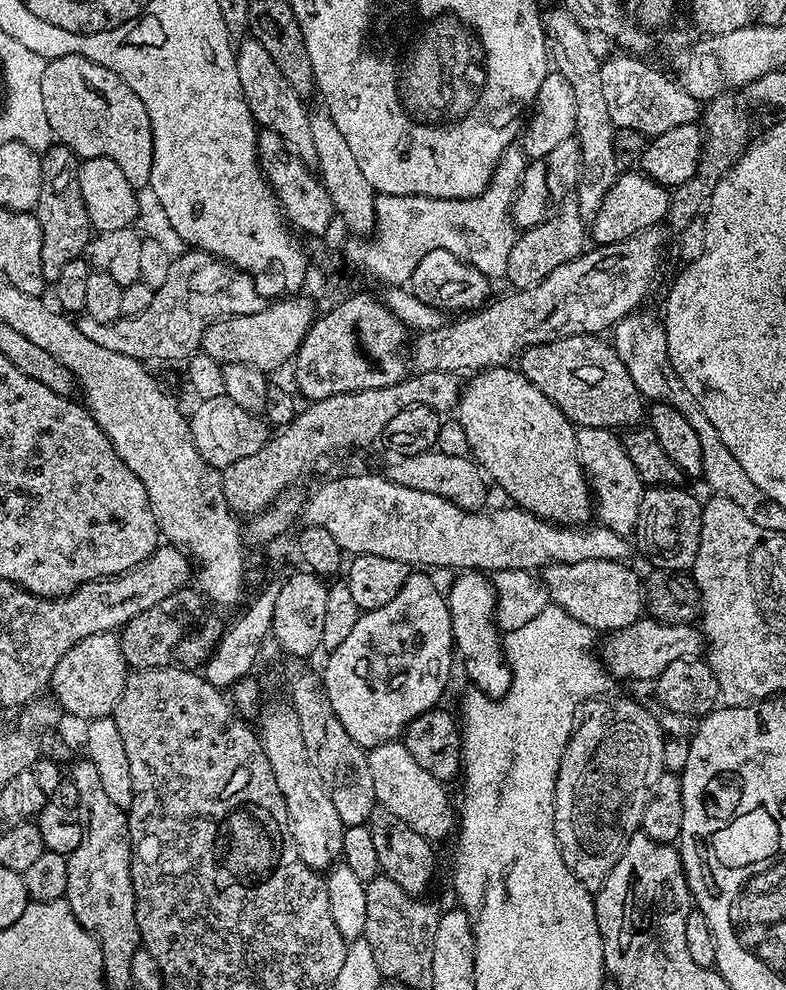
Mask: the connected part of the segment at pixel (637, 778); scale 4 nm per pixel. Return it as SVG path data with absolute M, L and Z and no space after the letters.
M600 702L593 703L588 713L584 716L584 721L577 723L572 729L572 737L568 739L566 750L562 754L562 762L560 769L556 775L556 805L554 806L554 830L556 831L556 841L560 847L562 858L566 862L566 866L576 877L581 880L589 890L598 890L606 882L606 878L614 870L614 866L618 862L618 858L622 858L622 854L626 850L626 846L630 842L630 838L641 831L643 822L643 812L646 810L649 796L652 795L653 788L659 782L661 776L665 774L664 767L664 739L665 733L662 731L661 725L644 709L639 708L636 704L604 704Z

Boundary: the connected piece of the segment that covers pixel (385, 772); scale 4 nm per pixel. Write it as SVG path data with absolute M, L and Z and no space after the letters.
M393 742L390 744L381 744L378 748L373 748L368 752L368 765L370 766L370 774L374 778L374 792L376 794L377 805L381 809L385 808L389 817L395 817L410 826L418 834L425 837L431 842L444 840L448 835L453 835L454 829L458 824L458 816L454 811L454 804L448 801L448 792L445 785L438 778L434 778L434 774L426 774L426 770L422 770L422 766L418 766L418 762L414 762L414 758L410 758L410 752L404 748L403 743Z

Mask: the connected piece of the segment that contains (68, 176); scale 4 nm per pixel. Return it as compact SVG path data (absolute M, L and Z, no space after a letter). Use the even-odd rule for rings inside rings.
M57 143L43 153L44 189L38 198L34 214L42 226L42 266L44 279L55 282L62 274L62 266L81 259L89 251L94 229L86 202L80 193L81 157L71 152L65 144Z

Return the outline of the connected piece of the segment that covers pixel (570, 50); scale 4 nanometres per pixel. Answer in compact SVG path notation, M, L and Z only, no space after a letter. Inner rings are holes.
M556 6L549 16L547 13L544 34L550 45L550 60L555 71L560 72L570 82L571 90L574 92L574 136L580 144L581 155L580 180L574 190L574 198L584 222L590 224L620 173L614 148L616 127L610 118L610 108L602 87L602 60L592 48L591 35L574 22L573 16L563 6Z

